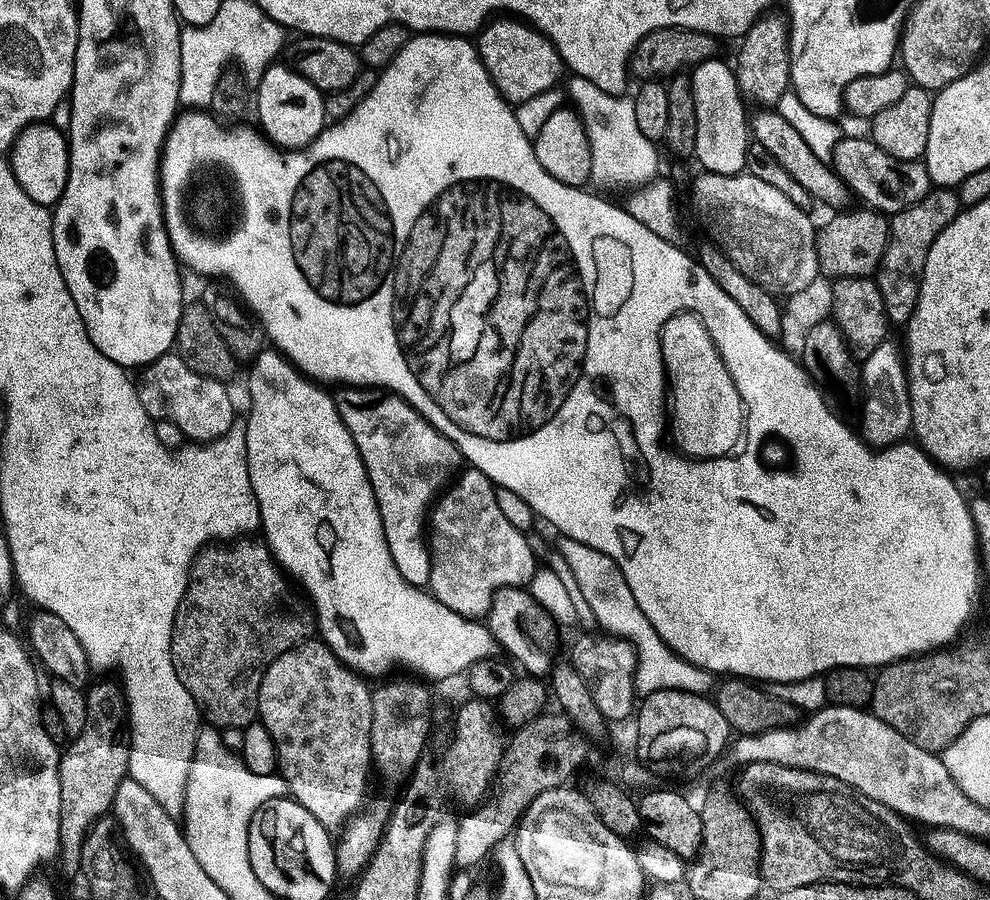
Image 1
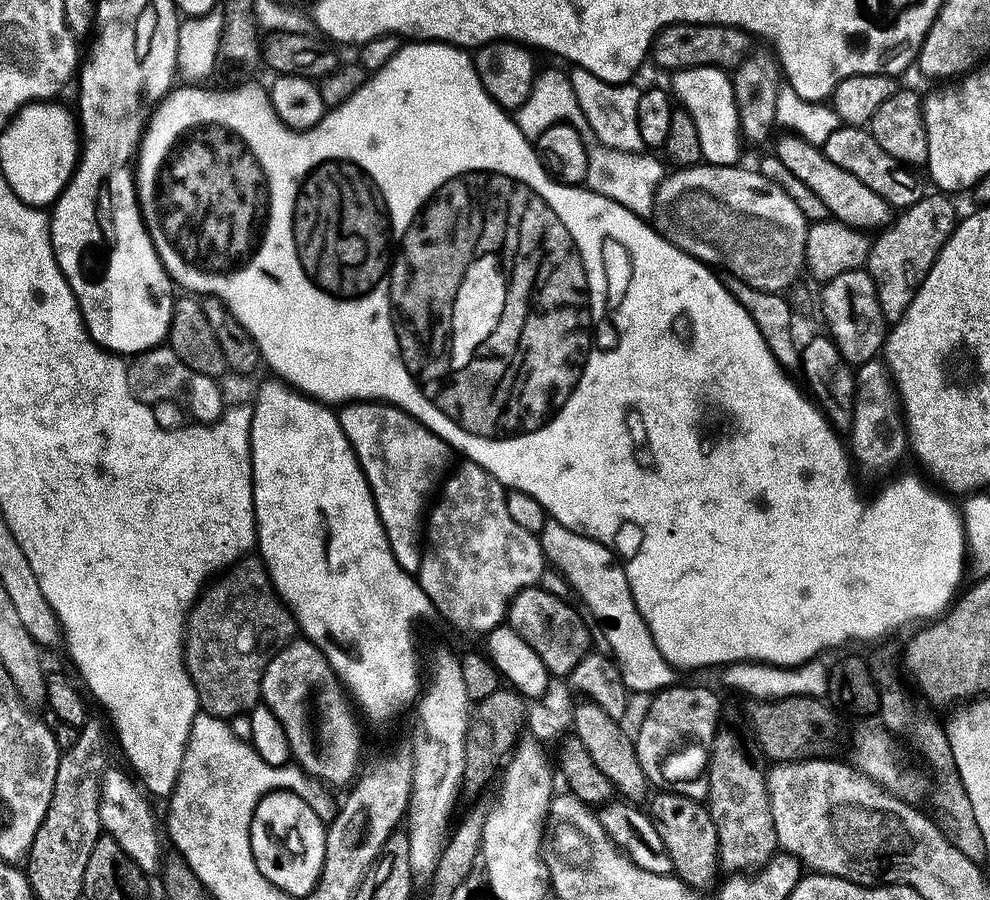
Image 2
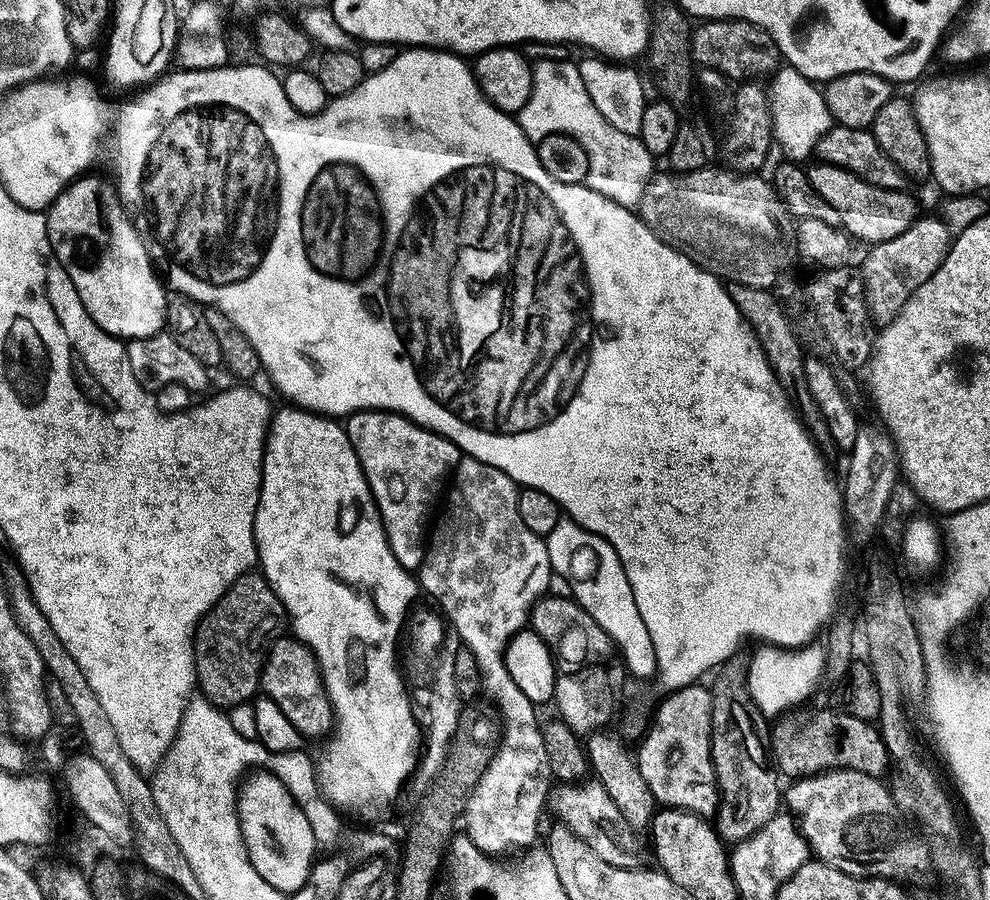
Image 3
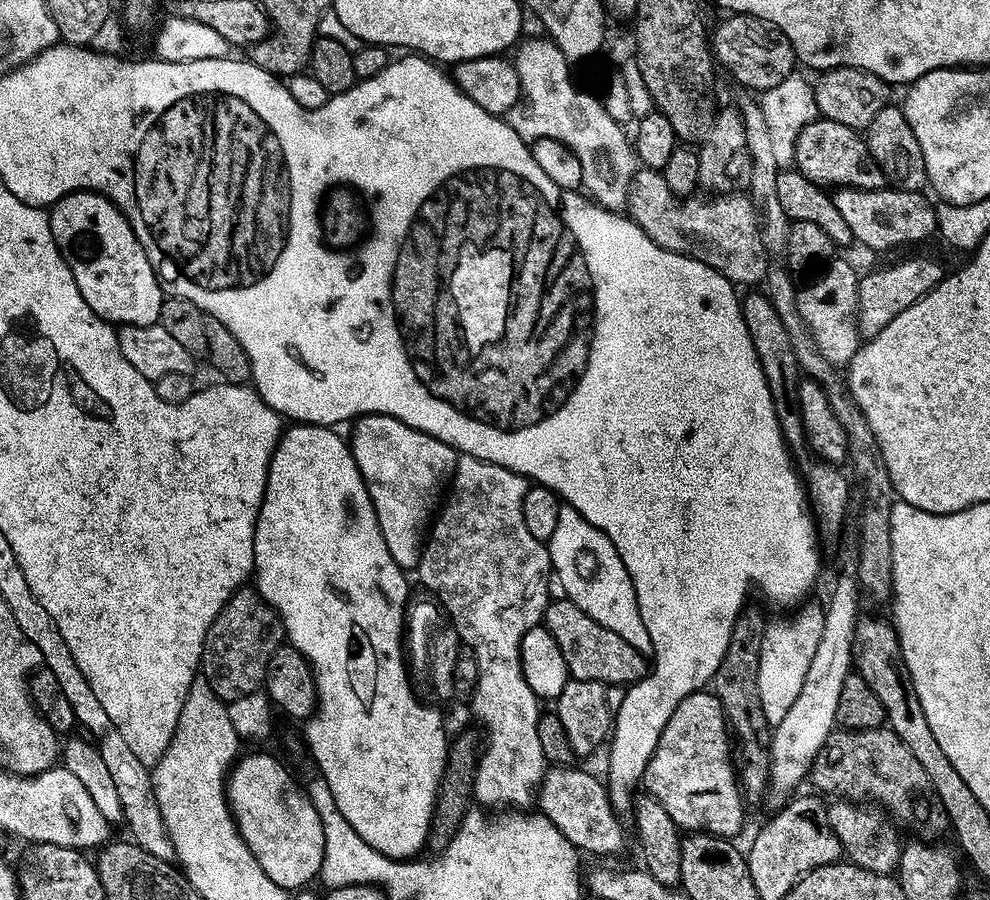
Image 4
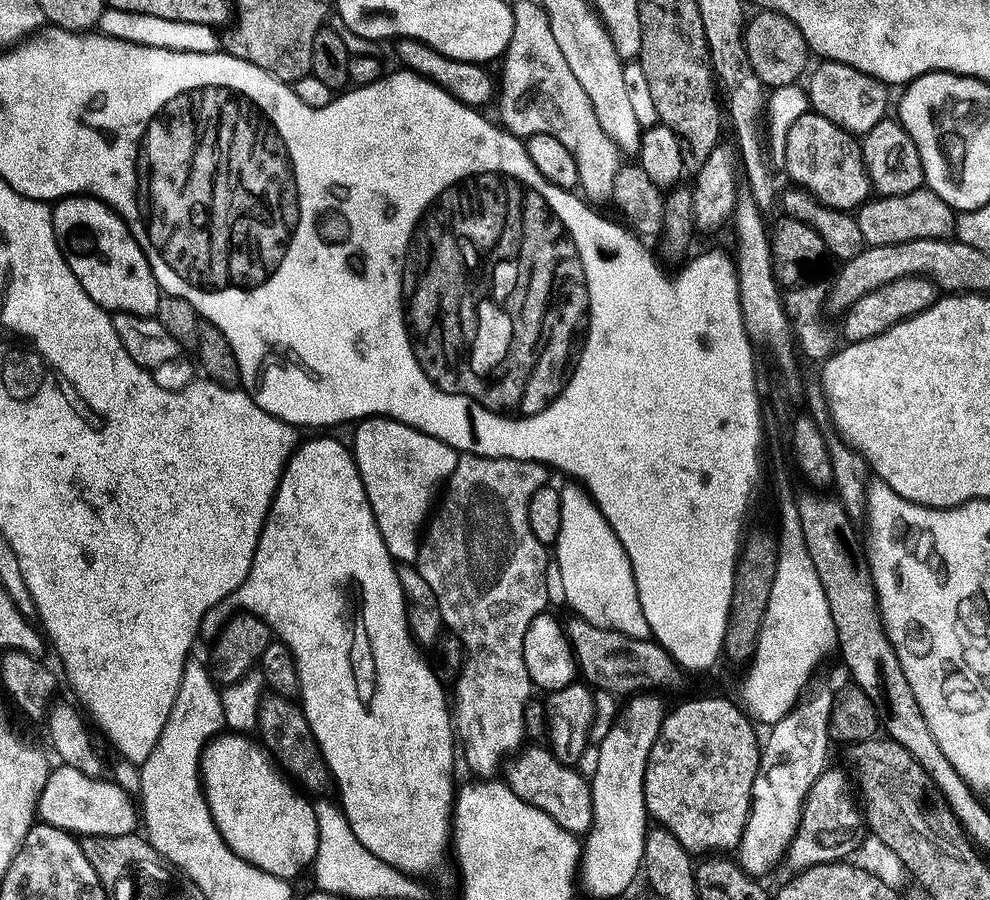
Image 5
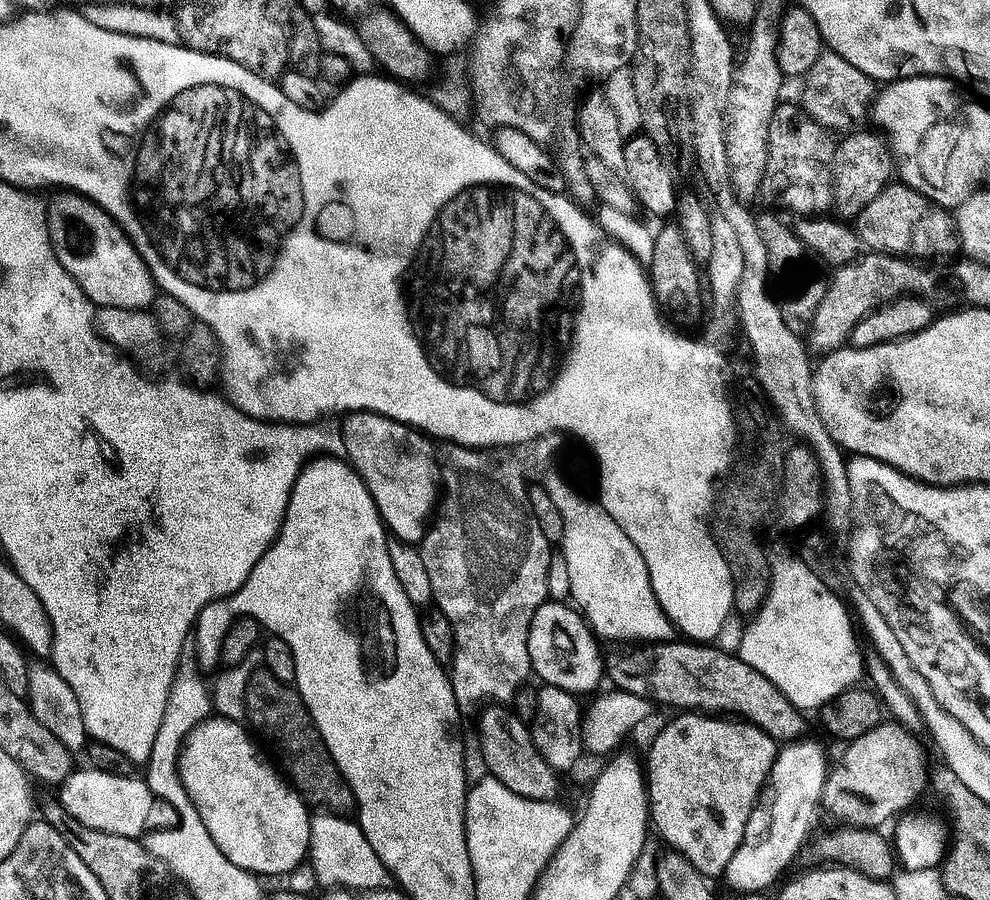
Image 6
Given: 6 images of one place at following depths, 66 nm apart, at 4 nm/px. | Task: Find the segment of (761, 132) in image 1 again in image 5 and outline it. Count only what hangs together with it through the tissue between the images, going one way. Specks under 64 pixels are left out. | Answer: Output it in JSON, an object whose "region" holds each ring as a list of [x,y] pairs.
{"region":[[[917,190],[892,194],[887,198],[873,198],[859,209],[855,217],[862,230],[862,238],[868,246],[890,246],[907,240],[943,240],[956,231],[957,213],[931,190]]]}

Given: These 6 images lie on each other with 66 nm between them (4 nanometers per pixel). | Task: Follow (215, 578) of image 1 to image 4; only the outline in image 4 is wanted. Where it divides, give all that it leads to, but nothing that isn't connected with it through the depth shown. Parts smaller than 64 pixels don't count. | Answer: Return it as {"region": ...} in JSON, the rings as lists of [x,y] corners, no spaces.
{"region":[[[241,590],[233,596],[214,622],[204,643],[202,676],[225,702],[253,695],[265,687],[270,658],[281,647],[286,633],[275,610],[260,597],[259,591]]]}

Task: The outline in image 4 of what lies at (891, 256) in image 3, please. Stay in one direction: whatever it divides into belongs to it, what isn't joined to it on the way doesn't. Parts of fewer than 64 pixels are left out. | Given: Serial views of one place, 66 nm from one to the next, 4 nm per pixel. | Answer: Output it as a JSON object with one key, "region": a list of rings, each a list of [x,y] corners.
{"region":[[[916,256],[913,260],[904,260],[901,264],[892,264],[889,268],[880,268],[870,276],[865,275],[860,281],[860,335],[871,338],[882,334],[894,318],[902,318],[922,298],[946,279],[946,271],[936,260],[928,256]]]}

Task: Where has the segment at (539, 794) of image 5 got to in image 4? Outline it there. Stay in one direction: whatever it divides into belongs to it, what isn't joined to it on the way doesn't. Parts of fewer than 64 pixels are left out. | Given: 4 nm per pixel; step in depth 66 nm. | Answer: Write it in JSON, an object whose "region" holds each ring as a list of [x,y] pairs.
{"region":[[[556,766],[545,773],[544,789],[540,794],[541,813],[558,826],[579,851],[586,850],[598,856],[620,853],[626,846],[626,836],[608,796],[609,789],[602,780],[574,769]]]}

